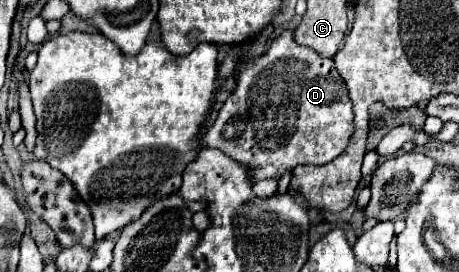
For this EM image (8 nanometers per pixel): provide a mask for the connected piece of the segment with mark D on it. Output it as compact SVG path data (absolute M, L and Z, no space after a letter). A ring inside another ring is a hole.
M284 31L272 41L266 53L256 57L248 53L240 59L236 69L236 89L218 111L214 125L208 129L204 147L220 149L232 159L248 163L254 183L280 179L284 171L294 169L296 165L324 165L338 157L352 137L352 101L346 91L344 79L336 73L332 59L324 59L318 53L296 45L292 31Z

